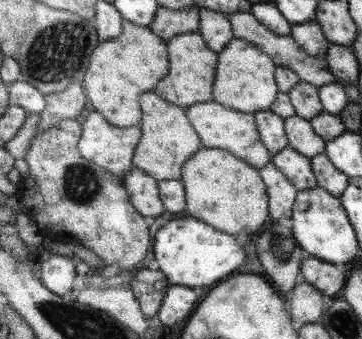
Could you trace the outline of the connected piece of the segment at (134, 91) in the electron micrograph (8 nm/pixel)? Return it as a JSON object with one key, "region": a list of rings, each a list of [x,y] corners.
{"region":[[[124,21],[121,24],[121,34],[117,38],[100,42],[98,50],[94,50],[94,58],[90,58],[90,74],[82,77],[82,87],[85,92],[87,106],[103,115],[117,127],[130,127],[141,122],[140,97],[143,93],[152,92],[157,82],[169,74],[169,53],[167,44],[158,35],[154,35],[148,27],[136,26]]]}

